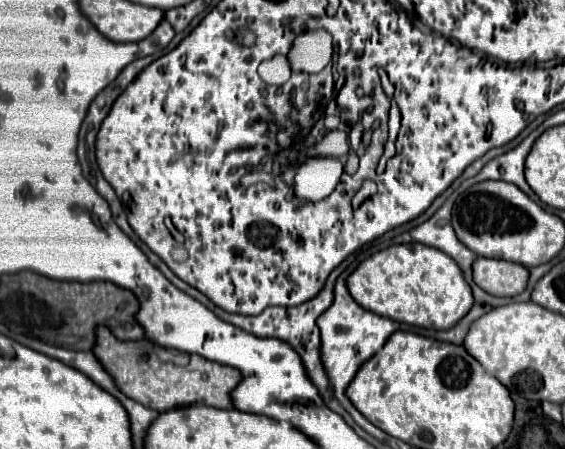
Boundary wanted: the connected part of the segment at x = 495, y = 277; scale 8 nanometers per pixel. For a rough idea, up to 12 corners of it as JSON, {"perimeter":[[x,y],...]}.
{"perimeter":[[477,258],[473,280],[493,296],[517,296],[529,270]]}

